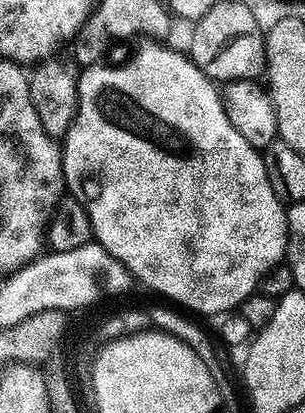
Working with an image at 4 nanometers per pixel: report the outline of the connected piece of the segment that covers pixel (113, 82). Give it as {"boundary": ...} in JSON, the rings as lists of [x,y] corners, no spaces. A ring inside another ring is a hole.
{"boundary":[[[146,45],[146,46],[150,46],[150,47],[142,47],[142,48],[140,48],[140,49],[139,49],[139,51],[138,51],[138,52],[136,52],[136,53],[135,53],[135,55],[134,55],[134,59],[130,59],[130,60],[128,60],[128,61],[127,61],[127,63],[126,63],[126,64],[124,64],[124,65],[123,65],[123,67],[98,67],[98,65],[91,65],[91,66],[83,66],[83,67],[82,67],[82,68],[81,68],[81,71],[80,71],[80,74],[79,74],[79,75],[78,75],[78,112],[77,112],[77,113],[76,113],[76,117],[75,117],[75,118],[74,118],[74,120],[73,120],[73,121],[72,121],[72,125],[71,125],[71,126],[70,126],[70,128],[69,128],[69,129],[68,129],[68,133],[67,133],[67,134],[66,134],[66,136],[64,136],[64,142],[63,142],[63,143],[62,143],[62,144],[61,144],[61,148],[62,148],[62,168],[63,168],[63,169],[64,169],[64,177],[65,177],[65,178],[66,178],[66,191],[67,191],[67,192],[69,192],[69,194],[70,194],[70,195],[71,195],[71,196],[73,196],[73,198],[76,198],[76,199],[78,199],[78,200],[79,200],[79,201],[80,201],[80,205],[84,205],[84,209],[85,209],[85,210],[86,210],[86,212],[87,212],[87,213],[88,213],[88,217],[89,217],[89,218],[90,218],[90,220],[91,220],[91,221],[92,221],[92,229],[93,229],[93,230],[94,230],[94,239],[95,239],[95,240],[96,240],[96,241],[97,241],[97,243],[98,243],[98,244],[100,244],[100,246],[102,246],[102,247],[103,247],[103,249],[105,249],[105,250],[106,250],[106,251],[107,251],[107,252],[108,252],[108,253],[112,253],[112,257],[116,257],[116,261],[120,261],[120,262],[121,262],[121,263],[122,263],[122,264],[123,264],[123,265],[124,265],[124,266],[125,266],[125,267],[127,267],[127,269],[129,269],[129,270],[130,270],[130,274],[131,274],[131,276],[133,276],[133,278],[134,278],[134,279],[135,279],[135,280],[137,280],[137,282],[138,282],[138,279],[139,279],[139,281],[140,281],[140,282],[142,282],[142,283],[143,283],[143,285],[144,285],[144,286],[146,286],[146,287],[151,287],[151,289],[152,289],[152,290],[154,290],[154,291],[155,291],[155,293],[156,293],[156,294],[158,294],[158,295],[163,295],[163,297],[164,297],[164,298],[166,298],[166,299],[163,299],[163,300],[166,300],[166,301],[169,301],[169,302],[170,302],[170,303],[171,303],[171,304],[174,304],[174,305],[177,305],[177,306],[178,306],[178,307],[179,307],[179,308],[182,308],[182,309],[185,309],[185,310],[186,310],[186,311],[187,311],[187,312],[190,312],[190,313],[195,313],[195,312],[194,312],[194,311],[199,311],[199,313],[200,313],[200,314],[202,314],[202,315],[206,315],[206,317],[212,317],[212,316],[214,316],[214,315],[215,315],[215,314],[216,314],[216,313],[220,313],[220,312],[221,312],[221,311],[232,311],[232,310],[235,310],[235,309],[238,309],[238,308],[241,308],[241,305],[242,305],[242,303],[243,303],[243,301],[244,301],[244,300],[246,300],[246,298],[248,298],[248,296],[250,296],[250,295],[253,295],[253,294],[255,294],[255,292],[257,292],[257,291],[258,291],[258,290],[259,290],[259,287],[260,287],[260,284],[261,284],[261,282],[262,282],[262,279],[263,279],[263,277],[264,277],[264,276],[266,276],[266,274],[267,274],[267,273],[269,273],[269,271],[270,271],[270,270],[272,270],[272,268],[274,268],[274,267],[277,267],[277,266],[279,266],[279,264],[281,264],[281,263],[282,263],[282,262],[283,262],[283,260],[285,260],[285,258],[286,258],[286,242],[287,242],[287,241],[288,241],[288,233],[287,233],[287,232],[286,232],[286,207],[285,207],[285,206],[284,206],[284,204],[283,204],[283,202],[282,202],[282,200],[280,200],[280,199],[278,199],[278,198],[277,198],[277,197],[276,197],[276,193],[275,193],[275,192],[274,192],[274,190],[273,190],[273,189],[272,189],[272,185],[271,185],[271,184],[270,184],[270,182],[269,182],[269,181],[268,181],[268,169],[264,169],[264,161],[263,161],[263,160],[262,160],[262,151],[261,151],[261,150],[259,150],[259,148],[256,148],[256,147],[253,147],[253,146],[252,146],[252,145],[248,145],[248,141],[244,141],[244,137],[240,137],[240,133],[236,133],[236,129],[232,129],[232,121],[228,121],[228,117],[227,117],[227,116],[226,116],[226,114],[225,114],[225,113],[224,113],[224,105],[223,105],[223,104],[222,104],[222,96],[221,96],[221,94],[220,94],[220,91],[219,91],[219,88],[218,88],[218,87],[217,87],[217,86],[215,86],[215,84],[214,84],[214,83],[213,83],[213,82],[211,82],[211,80],[209,80],[209,79],[207,79],[207,77],[206,77],[206,74],[205,74],[205,73],[204,73],[204,72],[203,72],[203,71],[201,71],[201,70],[200,70],[200,68],[198,68],[198,67],[197,67],[197,65],[196,65],[196,64],[195,64],[195,63],[193,63],[193,61],[192,61],[192,60],[191,60],[191,59],[190,59],[190,56],[189,56],[189,54],[186,54],[186,53],[183,53],[183,52],[182,52],[182,55],[181,55],[181,53],[180,53],[180,52],[178,52],[178,51],[173,51],[173,49],[172,49],[172,48],[170,48],[170,47],[164,47],[164,46],[168,46],[168,45]]]}

